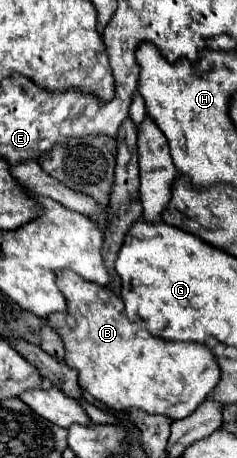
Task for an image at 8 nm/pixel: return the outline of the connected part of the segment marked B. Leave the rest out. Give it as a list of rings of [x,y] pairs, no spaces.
[[[65,270],[59,274],[59,288],[63,290],[63,296],[67,298],[69,310],[67,314],[73,318],[73,326],[69,324],[65,314],[49,314],[51,326],[57,330],[57,334],[65,342],[65,362],[79,372],[79,386],[87,390],[95,400],[111,406],[113,410],[145,410],[149,414],[161,414],[171,420],[187,418],[195,412],[195,408],[205,402],[205,398],[211,394],[211,390],[217,386],[221,378],[221,368],[215,360],[215,354],[205,344],[191,344],[191,342],[167,342],[163,338],[157,338],[149,334],[139,324],[129,322],[125,314],[125,302],[121,294],[87,282],[79,278],[75,272]]]

